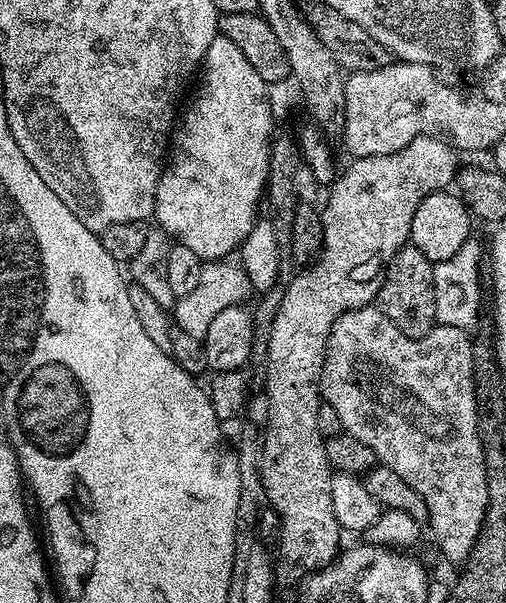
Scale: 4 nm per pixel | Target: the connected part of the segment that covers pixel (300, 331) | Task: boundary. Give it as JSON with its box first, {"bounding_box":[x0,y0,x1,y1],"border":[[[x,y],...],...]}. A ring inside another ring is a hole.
{"bounding_box":[260,134,458,581],"border":[[[437,134],[416,135],[410,145],[394,153],[353,158],[352,164],[337,174],[336,182],[327,192],[328,200],[322,206],[324,236],[320,254],[303,269],[297,270],[284,287],[282,303],[266,340],[268,372],[264,375],[264,391],[268,394],[268,428],[264,435],[262,431],[260,477],[263,498],[280,518],[279,566],[281,563],[285,573],[295,581],[329,567],[342,547],[342,532],[330,498],[330,481],[334,472],[326,457],[326,437],[318,429],[318,409],[322,402],[320,374],[330,329],[338,317],[359,307],[367,307],[375,300],[388,263],[394,253],[409,242],[410,225],[418,205],[436,191],[446,191],[453,186],[458,175],[456,158],[458,155],[451,142]]]}

